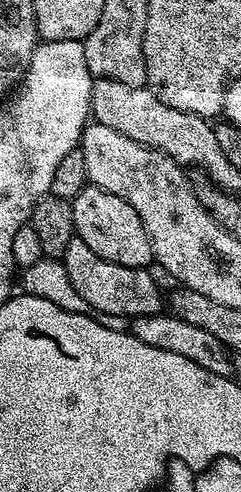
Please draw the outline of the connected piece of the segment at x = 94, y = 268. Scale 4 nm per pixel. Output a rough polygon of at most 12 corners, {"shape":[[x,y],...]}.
{"shape":[[67,242],[67,278],[102,317],[155,316],[163,292],[149,268]]}

